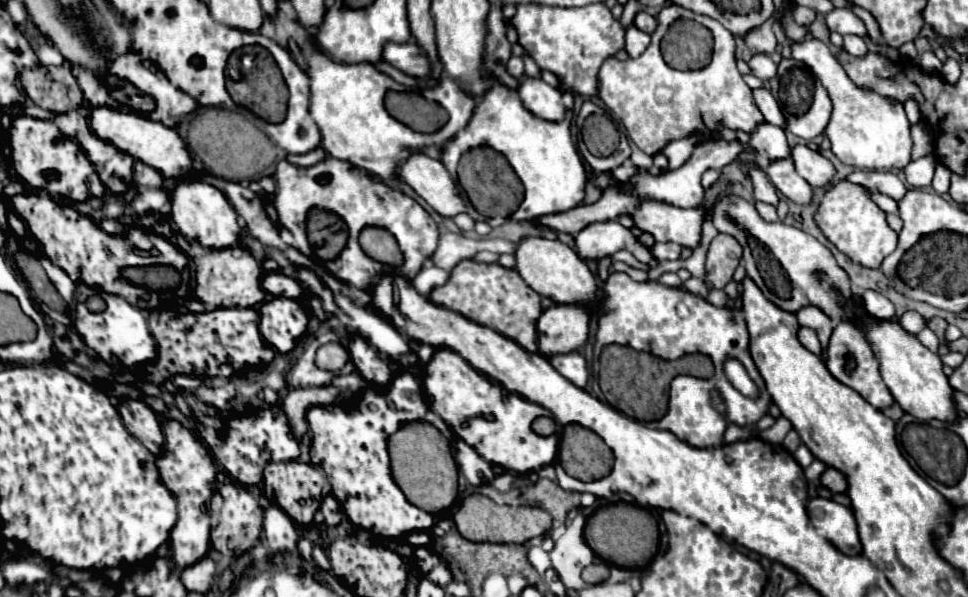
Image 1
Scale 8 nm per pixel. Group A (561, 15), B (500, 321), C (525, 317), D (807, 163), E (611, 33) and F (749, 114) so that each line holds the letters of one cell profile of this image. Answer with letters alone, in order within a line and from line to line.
A E
B C
D
F

